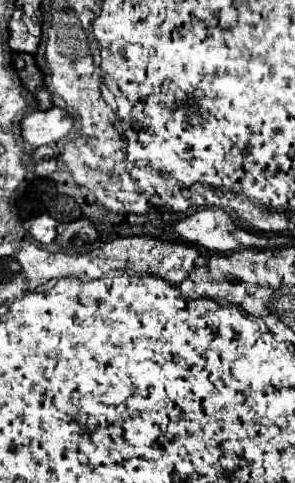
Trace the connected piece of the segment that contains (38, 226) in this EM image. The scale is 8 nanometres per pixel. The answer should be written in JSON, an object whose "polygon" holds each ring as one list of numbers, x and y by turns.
{"polygon":[[40,215,36,219,28,219,24,229,42,245,48,245,56,239,56,221,50,215]]}

